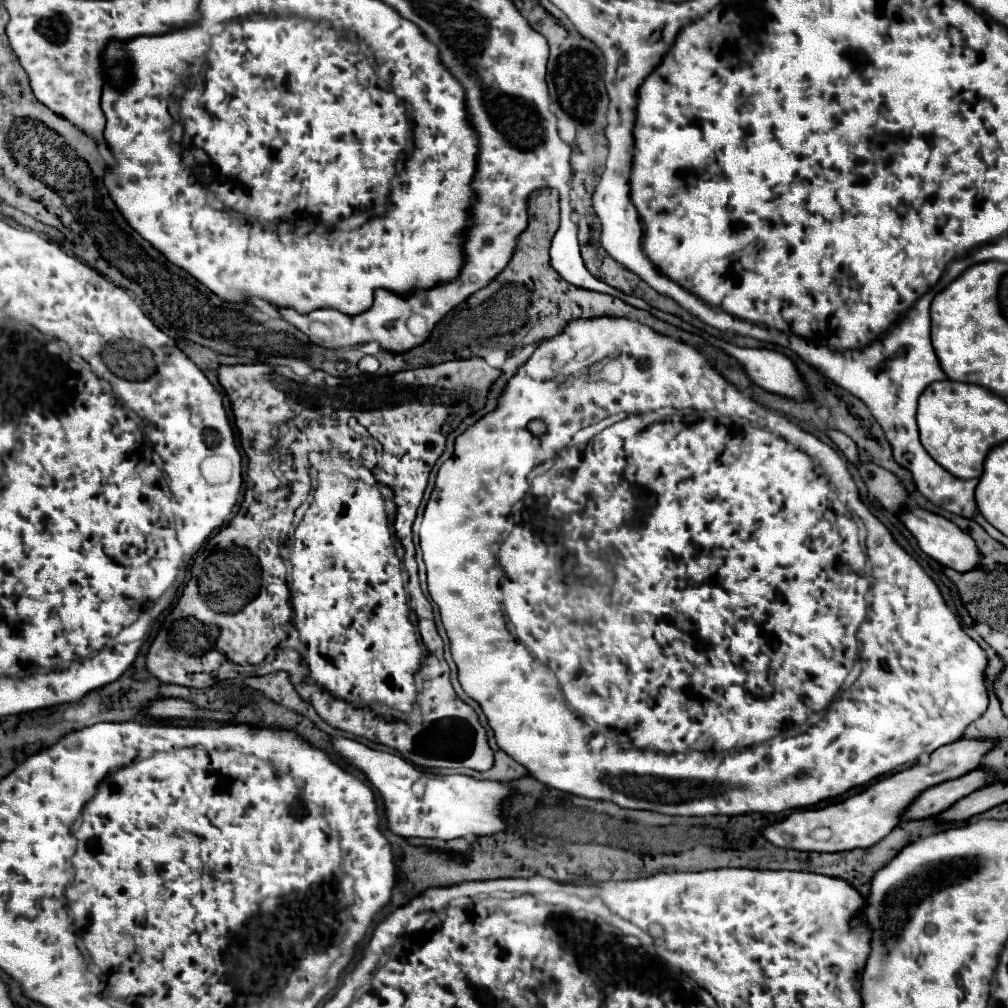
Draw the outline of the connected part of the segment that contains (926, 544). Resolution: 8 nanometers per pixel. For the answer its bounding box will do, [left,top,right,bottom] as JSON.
[901,506,981,572]

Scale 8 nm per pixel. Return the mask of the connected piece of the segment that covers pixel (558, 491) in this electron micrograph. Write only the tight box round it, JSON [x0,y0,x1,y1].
[419,316,989,816]

